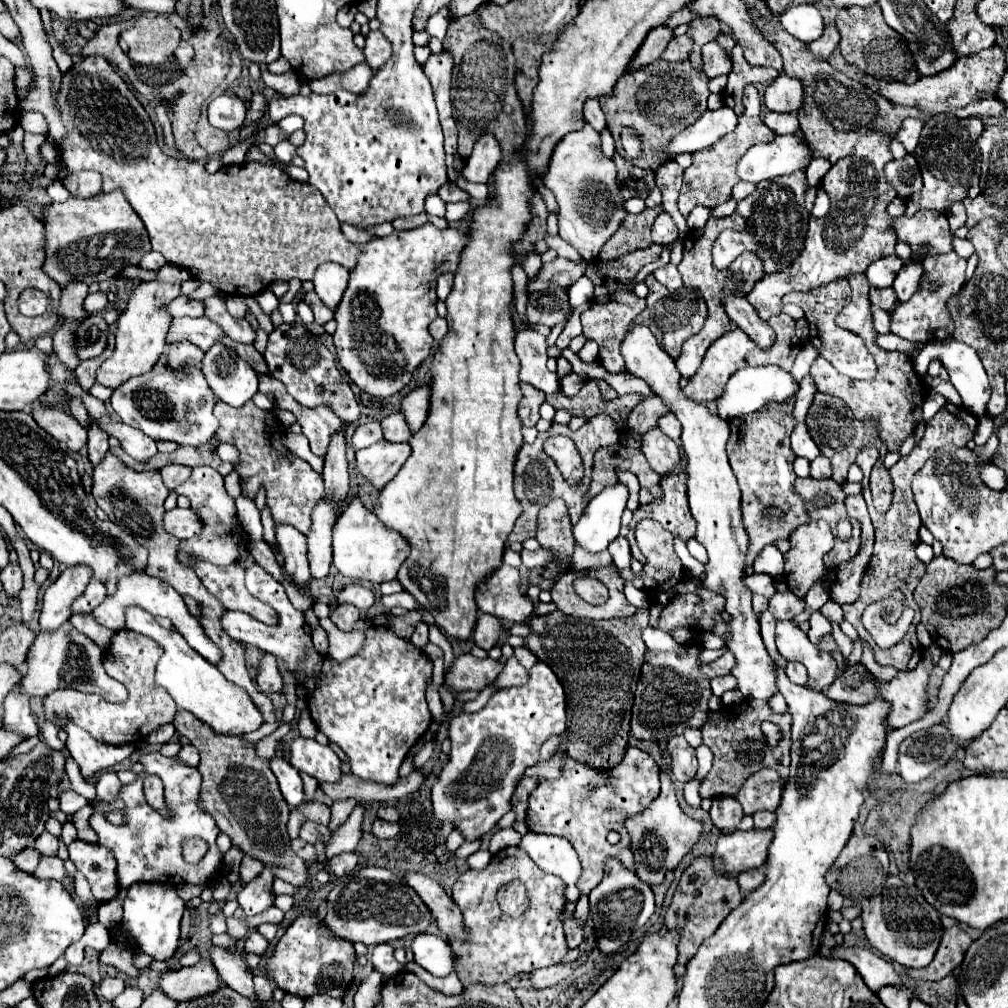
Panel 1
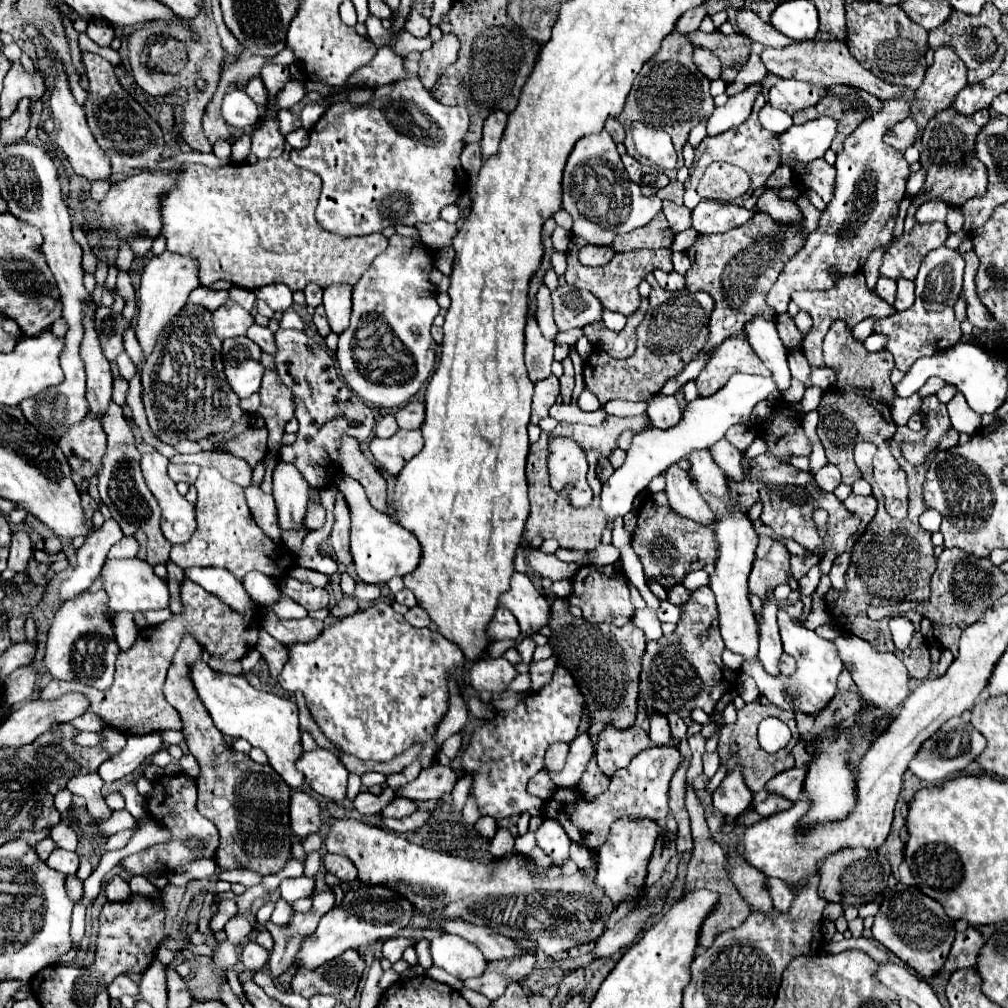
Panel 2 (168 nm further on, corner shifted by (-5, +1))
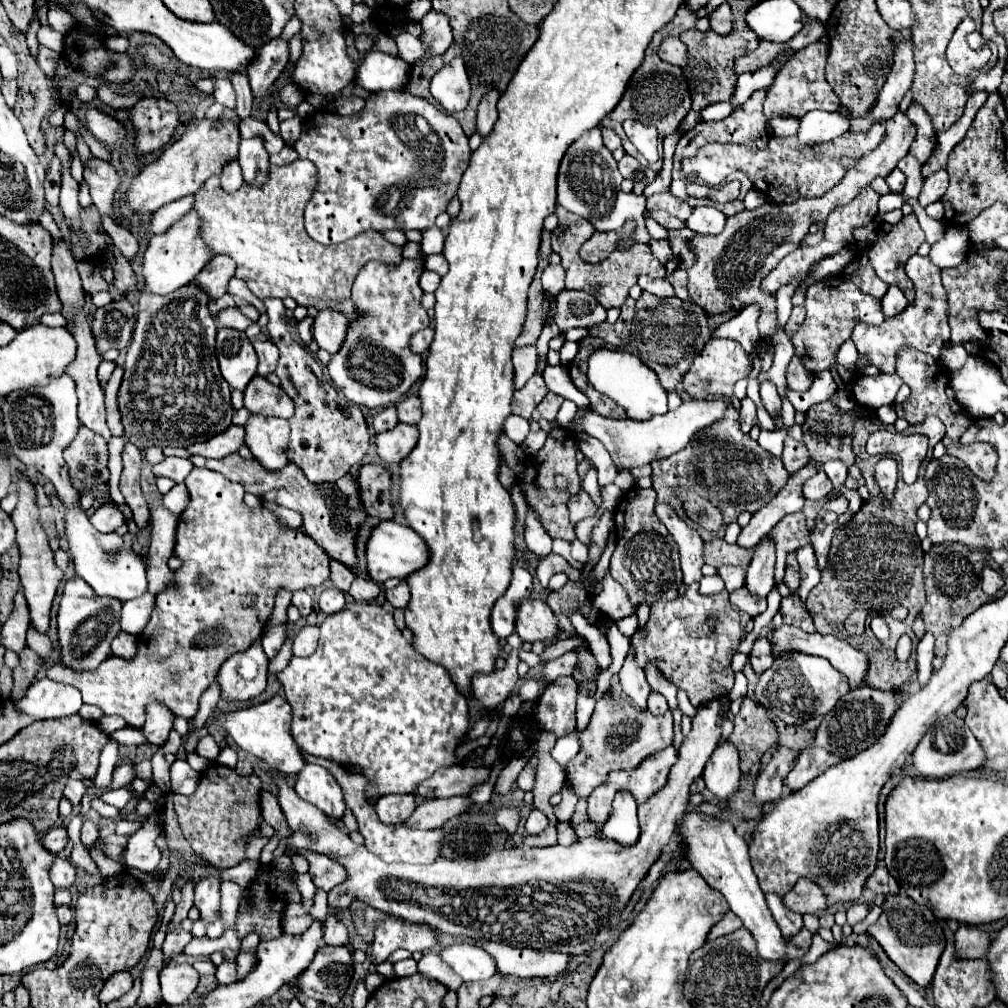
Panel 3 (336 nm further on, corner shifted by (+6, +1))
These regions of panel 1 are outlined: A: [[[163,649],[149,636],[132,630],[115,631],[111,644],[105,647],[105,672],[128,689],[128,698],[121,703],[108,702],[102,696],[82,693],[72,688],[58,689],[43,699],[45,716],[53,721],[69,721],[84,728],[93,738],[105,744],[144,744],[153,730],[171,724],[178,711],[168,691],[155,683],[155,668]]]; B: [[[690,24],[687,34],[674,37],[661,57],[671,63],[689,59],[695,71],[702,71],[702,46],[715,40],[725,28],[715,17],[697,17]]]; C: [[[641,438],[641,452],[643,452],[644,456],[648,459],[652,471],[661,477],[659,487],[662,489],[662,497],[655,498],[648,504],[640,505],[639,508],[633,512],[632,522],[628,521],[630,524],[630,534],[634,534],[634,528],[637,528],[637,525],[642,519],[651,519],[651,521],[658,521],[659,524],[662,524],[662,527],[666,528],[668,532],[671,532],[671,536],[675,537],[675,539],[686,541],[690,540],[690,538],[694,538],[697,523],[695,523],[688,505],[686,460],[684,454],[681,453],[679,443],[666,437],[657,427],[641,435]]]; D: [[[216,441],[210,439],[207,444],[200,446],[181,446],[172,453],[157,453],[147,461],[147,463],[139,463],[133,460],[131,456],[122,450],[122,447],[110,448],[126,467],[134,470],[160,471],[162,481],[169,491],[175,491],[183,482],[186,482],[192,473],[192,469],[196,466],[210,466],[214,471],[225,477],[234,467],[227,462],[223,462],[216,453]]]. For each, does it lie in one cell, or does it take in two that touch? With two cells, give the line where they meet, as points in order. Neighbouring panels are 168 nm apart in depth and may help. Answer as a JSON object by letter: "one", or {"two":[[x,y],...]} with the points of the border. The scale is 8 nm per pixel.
{"A":"one","B":{"two":[[687,34],[692,40],[692,47],[688,53],[689,58]]},"C":{"two":[[681,453],[676,469],[670,474],[661,477]]},"D":{"two":[[192,468],[182,464],[166,464],[158,470]]}}

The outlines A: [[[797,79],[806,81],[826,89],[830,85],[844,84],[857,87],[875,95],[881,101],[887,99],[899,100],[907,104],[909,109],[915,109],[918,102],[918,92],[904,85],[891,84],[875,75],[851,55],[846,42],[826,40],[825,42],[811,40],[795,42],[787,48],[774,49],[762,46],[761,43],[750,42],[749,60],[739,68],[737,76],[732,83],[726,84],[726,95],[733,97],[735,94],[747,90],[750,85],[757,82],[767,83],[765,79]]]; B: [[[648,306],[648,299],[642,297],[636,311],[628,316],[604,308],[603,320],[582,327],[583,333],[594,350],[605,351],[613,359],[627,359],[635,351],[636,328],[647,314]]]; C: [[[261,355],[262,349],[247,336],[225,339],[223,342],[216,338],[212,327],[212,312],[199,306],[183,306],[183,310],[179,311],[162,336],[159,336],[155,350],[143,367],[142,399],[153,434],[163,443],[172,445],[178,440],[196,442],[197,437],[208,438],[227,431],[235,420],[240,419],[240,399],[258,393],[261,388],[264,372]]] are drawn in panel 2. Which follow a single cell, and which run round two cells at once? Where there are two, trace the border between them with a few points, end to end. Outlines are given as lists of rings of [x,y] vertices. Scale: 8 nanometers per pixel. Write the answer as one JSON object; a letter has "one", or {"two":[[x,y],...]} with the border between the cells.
{"A":{"two":[[764,46],[759,54],[759,58],[773,77]]},"B":{"two":[[627,316],[624,326],[616,331],[608,328],[603,323],[604,318]]},"C":{"two":[[222,342],[220,354],[223,373],[227,385],[240,398]]}}

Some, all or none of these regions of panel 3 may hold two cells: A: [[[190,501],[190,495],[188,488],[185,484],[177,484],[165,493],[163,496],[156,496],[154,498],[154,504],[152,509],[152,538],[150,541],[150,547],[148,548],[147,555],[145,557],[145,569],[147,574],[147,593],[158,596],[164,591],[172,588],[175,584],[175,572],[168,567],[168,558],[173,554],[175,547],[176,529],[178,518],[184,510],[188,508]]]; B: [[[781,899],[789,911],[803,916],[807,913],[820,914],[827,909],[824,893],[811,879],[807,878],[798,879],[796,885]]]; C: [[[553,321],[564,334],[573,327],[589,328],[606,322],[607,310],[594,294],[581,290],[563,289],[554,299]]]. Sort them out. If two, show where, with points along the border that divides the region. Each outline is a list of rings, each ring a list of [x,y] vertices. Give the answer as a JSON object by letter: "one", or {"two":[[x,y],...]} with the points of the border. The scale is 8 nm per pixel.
{"A":{"two":[[162,496],[161,502],[178,517]]},"B":"one","C":"one"}

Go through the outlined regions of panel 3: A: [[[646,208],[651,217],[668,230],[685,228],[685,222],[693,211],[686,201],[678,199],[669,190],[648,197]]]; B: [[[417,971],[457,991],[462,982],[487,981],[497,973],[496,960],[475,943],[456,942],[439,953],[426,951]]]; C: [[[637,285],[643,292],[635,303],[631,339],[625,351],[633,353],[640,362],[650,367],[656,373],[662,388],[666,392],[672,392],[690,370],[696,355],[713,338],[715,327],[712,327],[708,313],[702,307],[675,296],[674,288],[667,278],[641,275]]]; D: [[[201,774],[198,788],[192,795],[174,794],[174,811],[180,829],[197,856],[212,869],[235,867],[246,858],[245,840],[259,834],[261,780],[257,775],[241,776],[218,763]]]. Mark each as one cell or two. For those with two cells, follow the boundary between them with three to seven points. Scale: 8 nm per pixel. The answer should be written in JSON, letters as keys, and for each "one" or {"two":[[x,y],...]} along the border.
{"A":{"two":[[651,212],[655,209],[663,209],[684,222]]},"B":{"two":[[439,953],[439,956],[463,981]]},"C":{"two":[[643,292],[651,292],[661,297],[674,296]]},"D":"one"}

